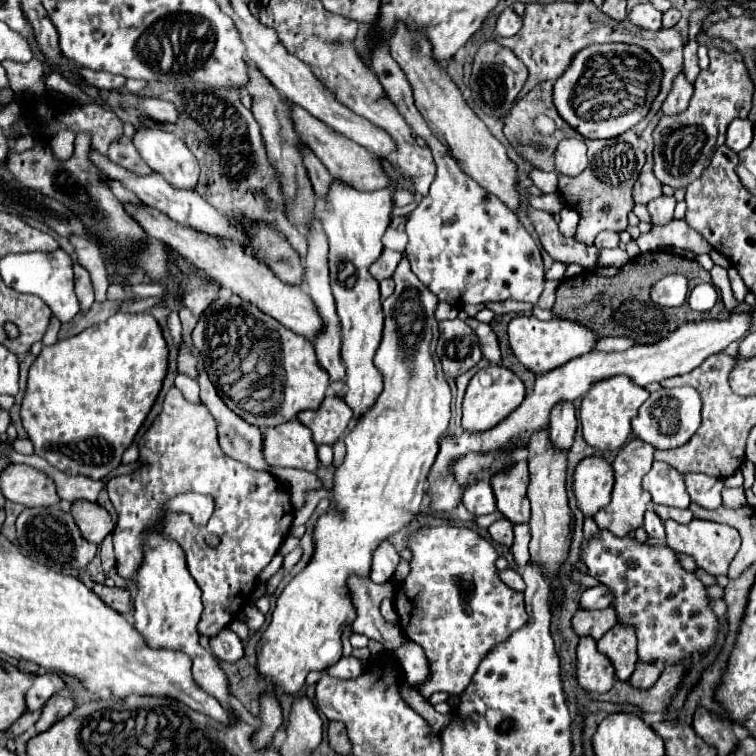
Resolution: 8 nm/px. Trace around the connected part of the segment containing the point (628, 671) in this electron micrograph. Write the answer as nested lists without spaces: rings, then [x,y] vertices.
[[[614,625],[600,641],[598,651],[610,659],[618,681],[628,681],[636,669],[636,635],[632,627]]]

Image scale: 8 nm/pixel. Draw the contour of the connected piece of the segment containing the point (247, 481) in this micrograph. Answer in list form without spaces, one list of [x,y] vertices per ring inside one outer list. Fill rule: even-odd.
[[[172,387],[164,399],[162,413],[156,417],[152,427],[142,435],[138,441],[140,449],[140,467],[130,475],[120,475],[108,481],[108,497],[118,513],[114,537],[114,555],[116,555],[116,571],[122,579],[134,581],[136,571],[142,563],[142,547],[144,547],[144,533],[150,527],[158,527],[166,537],[174,539],[186,553],[188,571],[202,589],[202,603],[204,613],[198,623],[198,631],[206,637],[214,637],[222,631],[238,613],[240,609],[250,603],[250,595],[256,589],[256,581],[260,571],[272,561],[278,553],[282,541],[286,539],[292,521],[294,521],[294,505],[286,487],[274,479],[270,473],[254,471],[236,459],[230,459],[218,445],[218,431],[216,421],[206,409],[204,403],[190,403],[184,399],[182,391]],[[180,493],[212,493],[216,499],[216,511],[206,523],[206,527],[194,525],[192,517],[184,513],[166,511],[166,501]]]

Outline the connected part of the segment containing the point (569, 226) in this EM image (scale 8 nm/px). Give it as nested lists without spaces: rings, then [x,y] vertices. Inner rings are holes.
[[[564,207],[560,213],[560,231],[566,237],[572,237],[576,231],[576,225],[578,225],[578,213],[572,211],[570,207]]]

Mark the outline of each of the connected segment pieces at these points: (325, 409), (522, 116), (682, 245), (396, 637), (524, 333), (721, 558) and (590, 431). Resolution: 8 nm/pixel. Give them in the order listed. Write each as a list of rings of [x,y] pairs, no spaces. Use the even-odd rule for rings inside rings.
[[[328,395],[320,409],[298,413],[298,419],[312,431],[316,445],[334,445],[346,431],[352,417],[354,413],[344,403],[344,399],[334,395]]]
[[[544,81],[544,83],[536,85],[528,95],[524,95],[522,99],[516,101],[516,105],[512,107],[510,115],[504,119],[504,135],[508,137],[508,141],[516,147],[516,151],[518,151],[530,165],[534,165],[534,167],[538,167],[538,169],[542,169],[542,171],[554,171],[554,151],[556,151],[556,147],[558,147],[558,143],[560,143],[562,139],[568,139],[568,137],[578,137],[578,139],[582,139],[582,137],[578,135],[578,131],[574,131],[572,127],[568,127],[568,123],[562,121],[562,117],[558,115],[556,107],[554,107],[554,103],[552,103],[552,83],[550,83],[550,81]],[[538,115],[548,115],[550,119],[554,119],[554,123],[556,123],[554,135],[544,137],[544,135],[540,135],[540,133],[534,129],[534,119],[536,119]]]
[[[670,221],[668,225],[660,227],[656,225],[650,233],[638,237],[640,251],[656,251],[658,247],[678,247],[678,249],[688,249],[692,253],[710,253],[712,247],[698,235],[692,227],[688,227],[684,221]]]
[[[350,575],[346,585],[350,587],[350,597],[354,599],[356,609],[356,621],[352,623],[354,633],[362,633],[368,639],[382,643],[386,651],[398,649],[404,641],[400,627],[386,623],[380,615],[380,603],[384,597],[394,595],[394,585],[378,585],[370,579],[358,579],[358,575]]]
[[[534,315],[514,317],[508,325],[508,337],[510,337],[510,347],[518,357],[518,361],[536,375],[552,371],[574,357],[590,353],[594,343],[598,341],[590,329],[578,325],[576,321],[540,321]]]
[[[668,519],[664,525],[666,525],[666,545],[670,545],[676,553],[692,555],[696,559],[698,567],[702,567],[704,571],[708,571],[716,577],[728,573],[728,565],[740,547],[740,535],[738,535],[738,531],[734,531],[734,527],[720,525],[714,521],[704,521],[704,519],[692,519],[688,525],[680,525],[680,523]]]
[[[618,375],[612,379],[604,379],[600,383],[594,383],[580,405],[580,421],[584,427],[586,443],[600,451],[620,449],[630,437],[630,431],[632,431],[630,421],[638,415],[638,409],[648,399],[648,395],[650,393],[644,387],[630,383],[626,375]]]

